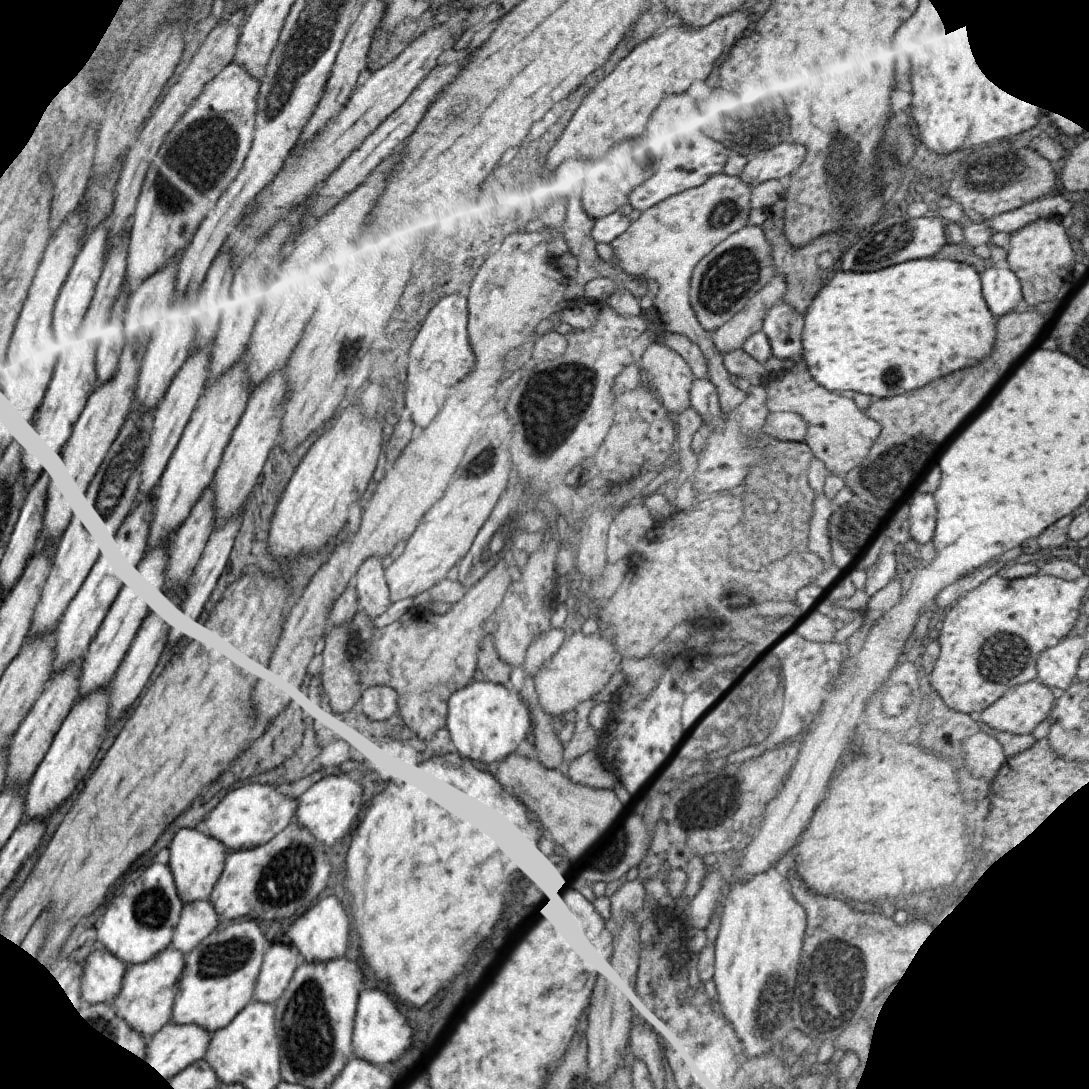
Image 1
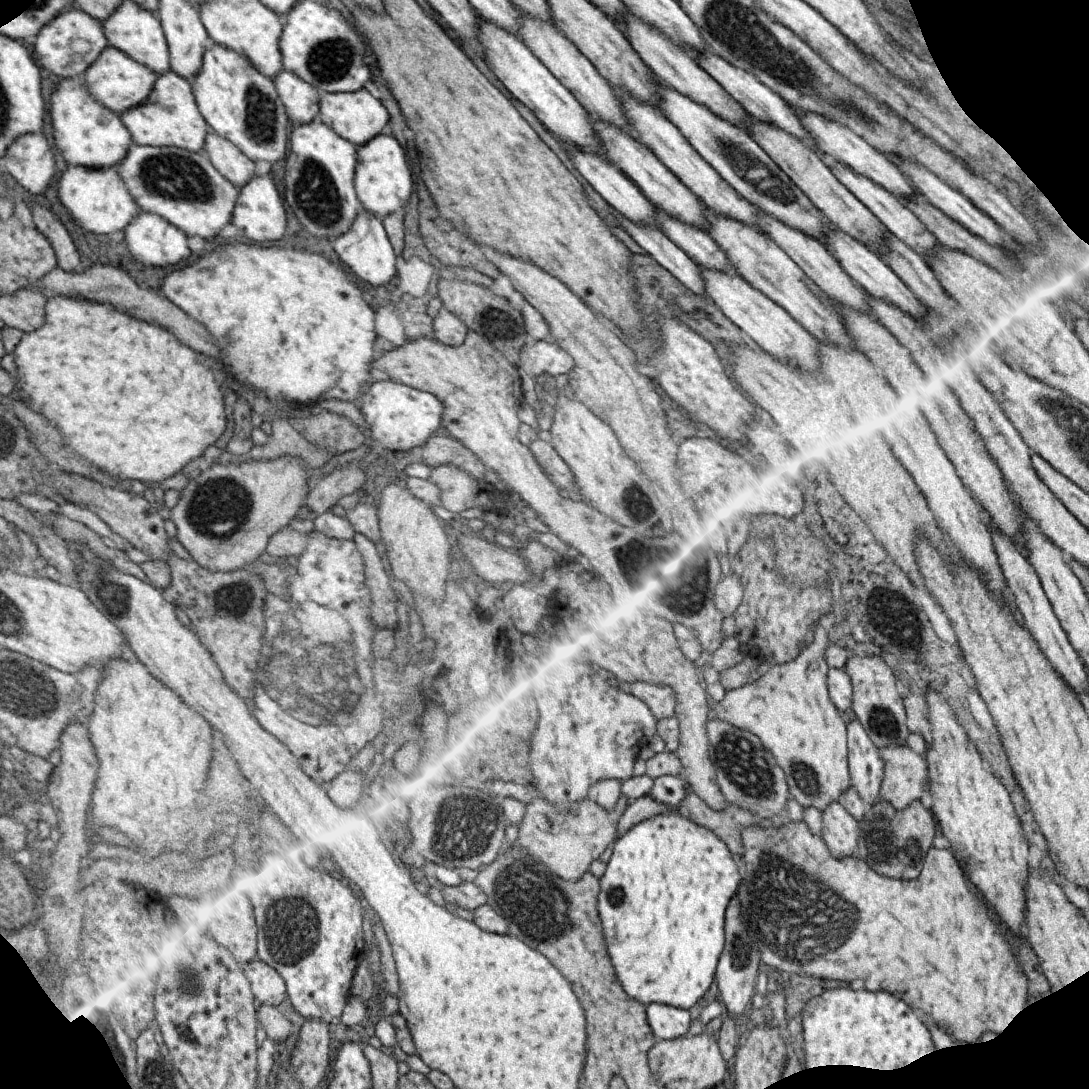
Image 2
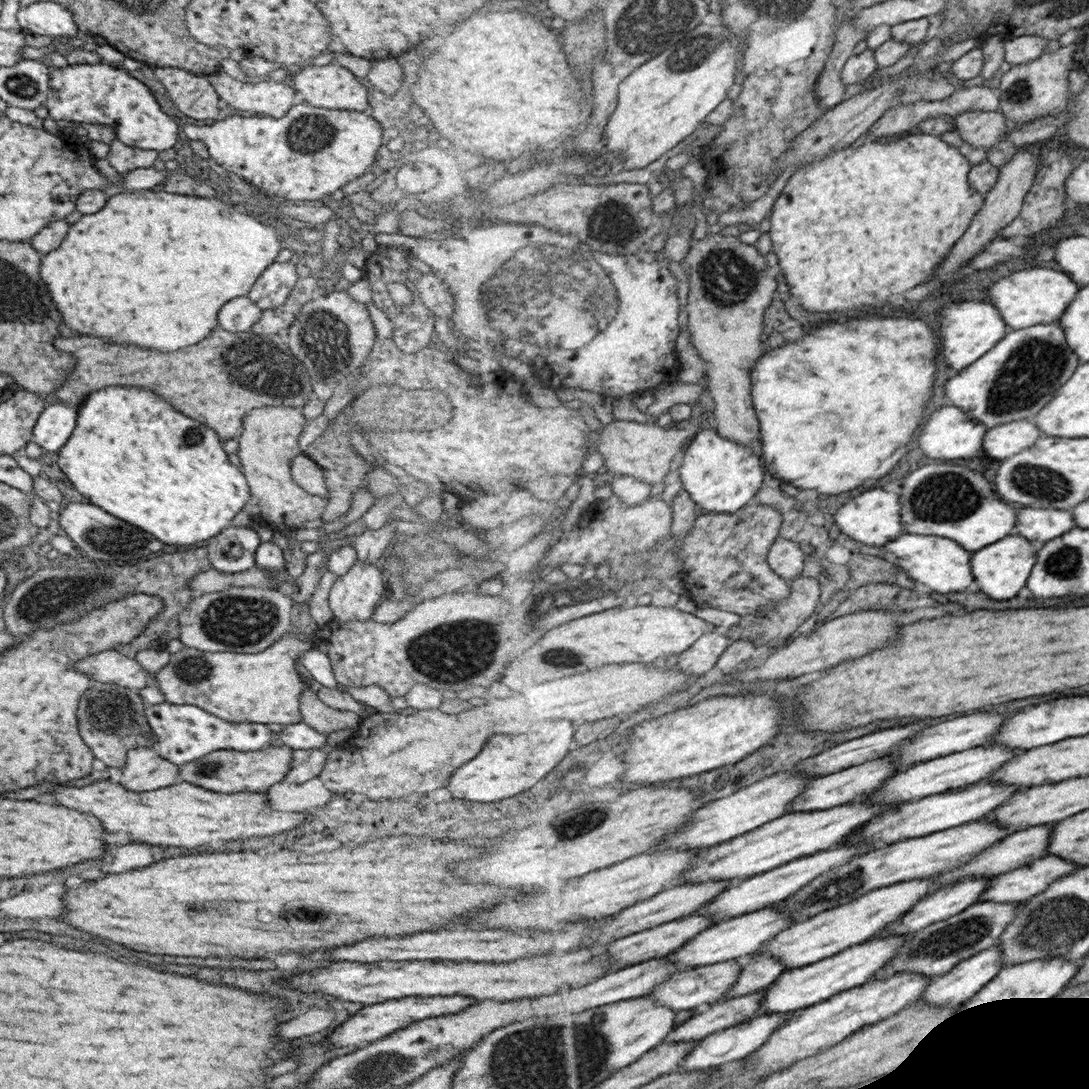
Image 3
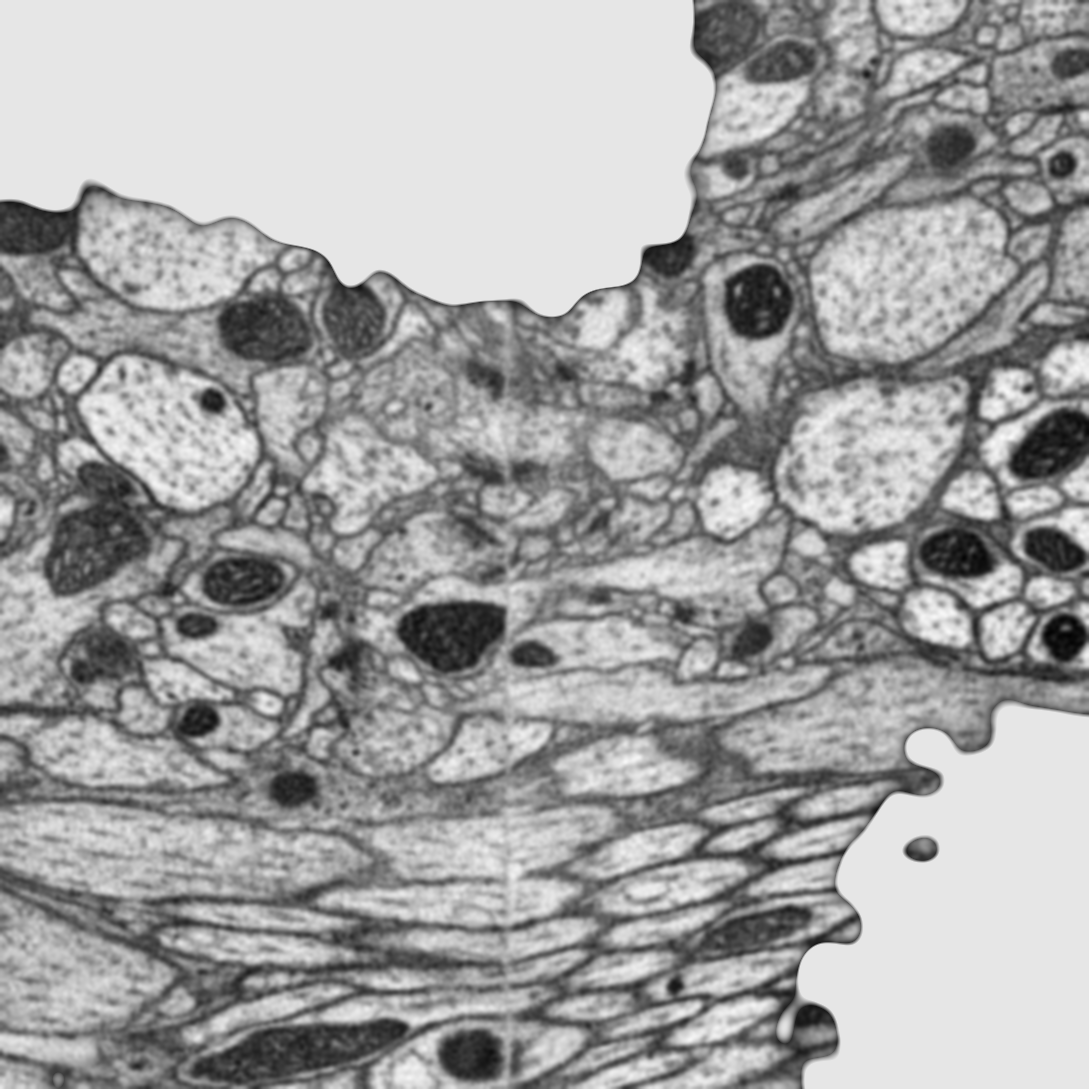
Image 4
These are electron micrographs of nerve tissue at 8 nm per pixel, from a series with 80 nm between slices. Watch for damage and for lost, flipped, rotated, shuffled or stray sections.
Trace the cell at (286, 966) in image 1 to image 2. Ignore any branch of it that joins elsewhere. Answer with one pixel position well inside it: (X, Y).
(237, 166)

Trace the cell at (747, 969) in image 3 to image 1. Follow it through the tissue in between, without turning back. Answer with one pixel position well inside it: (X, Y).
(109, 347)

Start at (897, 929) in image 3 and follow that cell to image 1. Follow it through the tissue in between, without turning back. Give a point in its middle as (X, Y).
(22, 538)

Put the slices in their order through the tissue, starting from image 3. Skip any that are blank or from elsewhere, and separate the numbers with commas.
3, 1, 4, 2

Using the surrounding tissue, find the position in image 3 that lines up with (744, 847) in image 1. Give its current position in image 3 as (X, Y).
(622, 175)

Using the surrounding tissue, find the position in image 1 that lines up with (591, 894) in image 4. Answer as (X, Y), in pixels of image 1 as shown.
(261, 349)

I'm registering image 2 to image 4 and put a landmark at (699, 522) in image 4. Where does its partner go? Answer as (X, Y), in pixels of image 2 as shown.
(434, 433)

